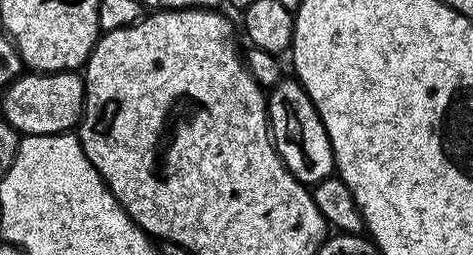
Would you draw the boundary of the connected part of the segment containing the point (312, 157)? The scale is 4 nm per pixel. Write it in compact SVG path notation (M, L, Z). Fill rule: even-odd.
M298 80L287 81L279 81L277 85L270 87L269 93L267 94L267 117L271 127L271 136L275 144L275 150L279 153L279 159L286 164L287 170L291 175L298 182L314 184L332 177L333 171L335 170L335 157L331 151L331 141L325 132L321 116L313 104L313 100L309 100L305 88Z

